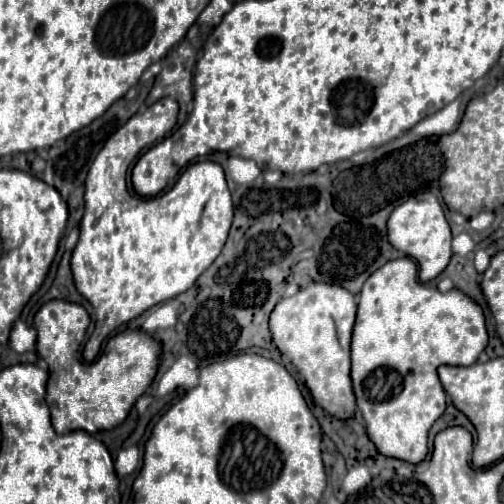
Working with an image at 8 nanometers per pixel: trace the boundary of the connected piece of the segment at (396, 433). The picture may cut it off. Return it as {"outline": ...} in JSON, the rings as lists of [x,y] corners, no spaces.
{"outline":[[[409,257],[377,269],[359,293],[350,356],[357,407],[379,453],[413,465],[421,463],[427,457],[427,433],[447,407],[437,367],[473,365],[485,347],[483,309],[463,291],[441,292],[435,282],[419,281],[417,264]]]}

